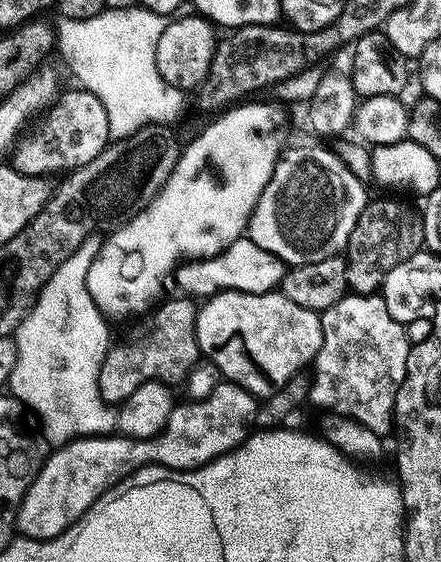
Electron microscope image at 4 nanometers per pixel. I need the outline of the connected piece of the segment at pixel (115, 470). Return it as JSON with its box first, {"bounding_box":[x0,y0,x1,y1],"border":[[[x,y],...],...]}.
{"bounding_box":[16,382,259,540],"border":[[[219,382],[216,390],[203,400],[187,399],[186,404],[175,403],[172,414],[160,434],[152,438],[132,438],[121,434],[89,436],[87,439],[73,440],[62,447],[55,447],[47,455],[46,464],[36,474],[32,486],[24,494],[16,513],[16,528],[28,540],[54,540],[61,532],[66,532],[77,524],[78,519],[90,509],[104,493],[114,485],[122,483],[136,470],[158,464],[161,468],[171,468],[177,472],[188,472],[191,468],[202,468],[211,464],[218,456],[228,454],[240,447],[251,435],[254,416],[258,413],[259,401],[238,384]]]}

